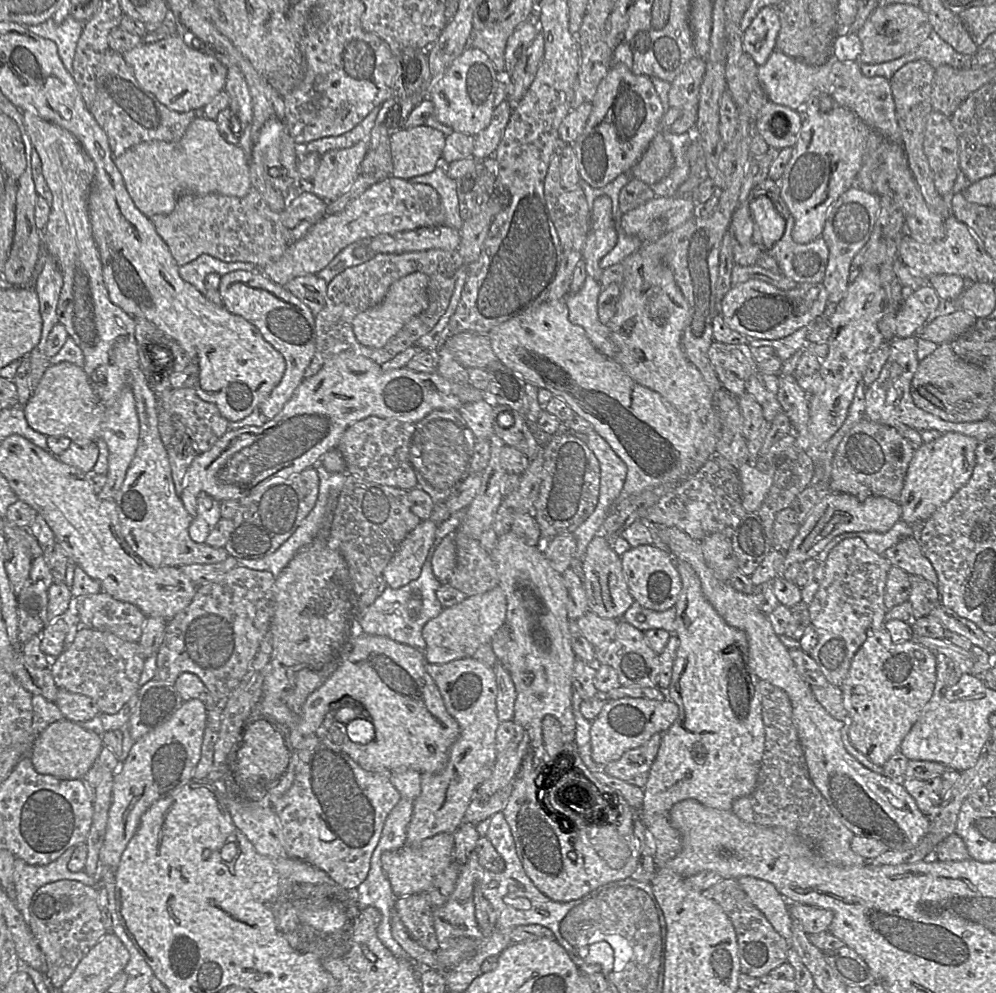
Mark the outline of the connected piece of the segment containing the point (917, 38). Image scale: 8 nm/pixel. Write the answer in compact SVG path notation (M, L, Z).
M889 4L874 10L856 32L862 43L859 63L881 64L911 53L933 32L927 15L918 5Z

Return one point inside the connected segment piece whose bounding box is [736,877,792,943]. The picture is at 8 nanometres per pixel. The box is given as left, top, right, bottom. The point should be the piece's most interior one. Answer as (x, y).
(775, 908)

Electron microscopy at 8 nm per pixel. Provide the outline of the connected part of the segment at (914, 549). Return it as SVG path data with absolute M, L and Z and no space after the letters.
M907 537L900 540L882 555L892 566L904 570L910 576L920 576L936 585L936 572L914 537Z

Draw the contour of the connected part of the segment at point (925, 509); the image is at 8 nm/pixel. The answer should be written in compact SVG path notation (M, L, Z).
M947 432L917 448L898 499L901 506L901 521L911 526L920 525L949 501L971 478L979 444L980 442L973 437Z

